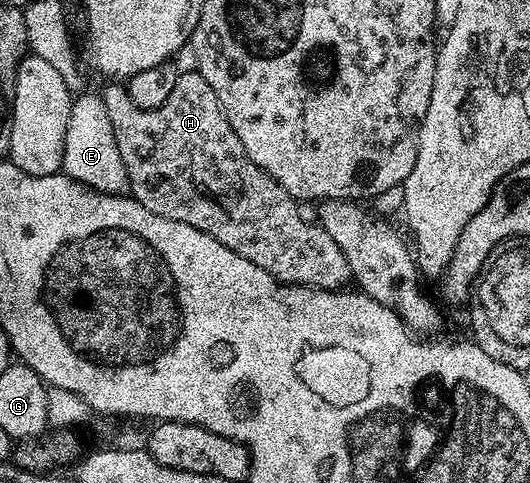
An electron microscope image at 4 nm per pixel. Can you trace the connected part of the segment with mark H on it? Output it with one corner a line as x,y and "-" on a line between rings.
200,72
180,73
175,79
175,86
171,89
167,102
163,102
163,106
158,108
135,106
128,87
117,82
106,84
109,85
106,86
105,92
103,91
105,109
111,118
111,130
115,130
115,146
119,146
119,154
122,156
123,166
127,170
128,191
134,200
147,206
147,210
151,210
151,214
159,214
159,218
171,218
175,222
183,222
187,226
195,226
195,230
203,230
203,234
211,234
211,238
215,238
215,242
223,242
223,246
227,246
227,250
235,250
235,254
239,254
239,258
247,258
247,262
255,262
255,266
259,266
259,270
267,270
267,274
274,276
281,284
295,284
299,288
341,290
348,285
345,283
353,280
351,266
347,262
343,250
339,250
339,246
335,246
335,238
331,238
331,234
327,234
316,223
308,224
304,214
297,209
300,208
298,201
294,200
291,194
287,194
287,190
283,190
283,186
279,186
279,182
275,182
275,178
271,178
271,174
267,174
258,164
251,162
247,150
243,150
243,142
239,142
239,134
235,134
235,130
231,130
231,122
227,122
227,118
223,114
223,110
219,106
219,98
215,98
215,90
211,90
211,86
207,86
207,78
203,78

